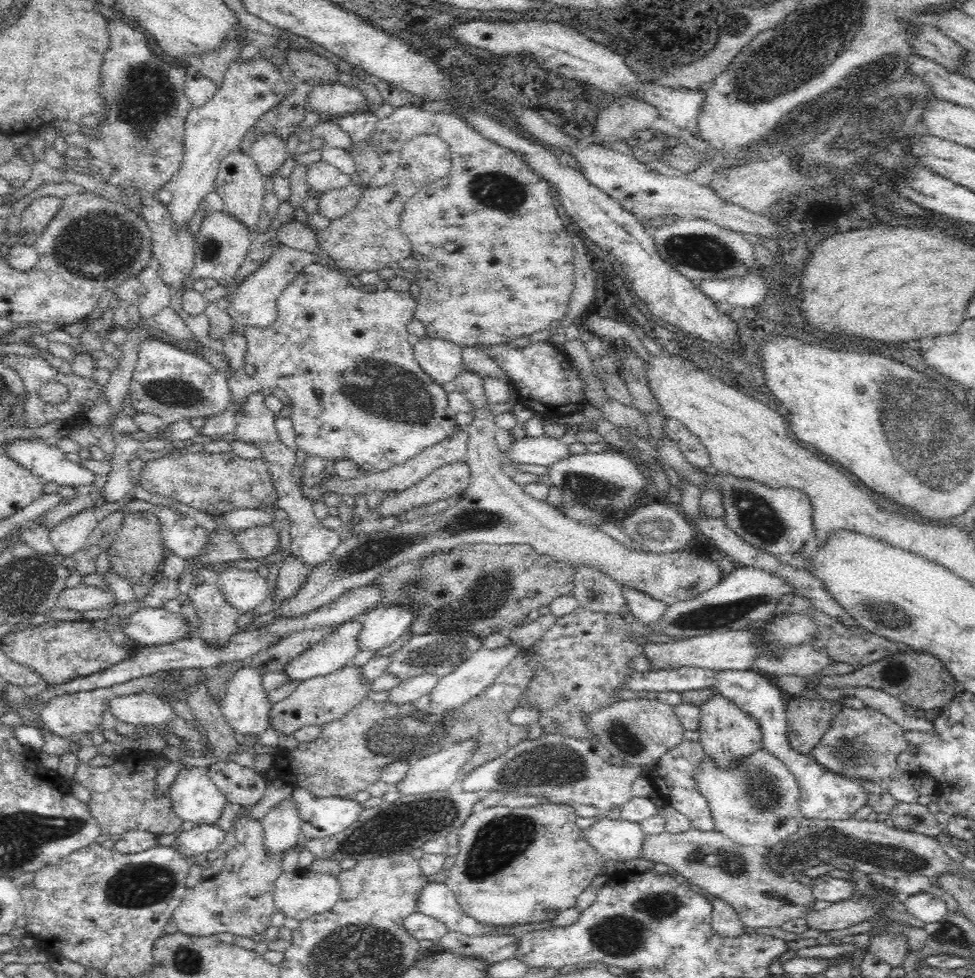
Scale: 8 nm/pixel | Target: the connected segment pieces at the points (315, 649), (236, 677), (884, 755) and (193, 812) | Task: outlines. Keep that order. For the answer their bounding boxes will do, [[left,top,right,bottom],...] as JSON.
[[286,619,362,682],[218,661,271,736],[809,706,910,784],[168,766,226,825]]

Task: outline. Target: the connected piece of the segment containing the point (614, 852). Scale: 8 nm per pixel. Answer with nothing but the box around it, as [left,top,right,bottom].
[583,817,647,864]

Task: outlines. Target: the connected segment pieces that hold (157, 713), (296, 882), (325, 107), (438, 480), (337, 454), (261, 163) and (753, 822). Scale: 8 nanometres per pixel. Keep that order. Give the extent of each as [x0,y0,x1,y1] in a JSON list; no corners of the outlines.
[[109,692,179,726],[273,867,341,921],[308,81,370,119],[380,460,470,517],[199,262,457,472],[249,131,287,177],[697,749,804,850]]

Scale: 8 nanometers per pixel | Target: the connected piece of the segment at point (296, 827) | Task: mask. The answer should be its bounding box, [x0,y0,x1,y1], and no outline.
[262,798,301,852]

